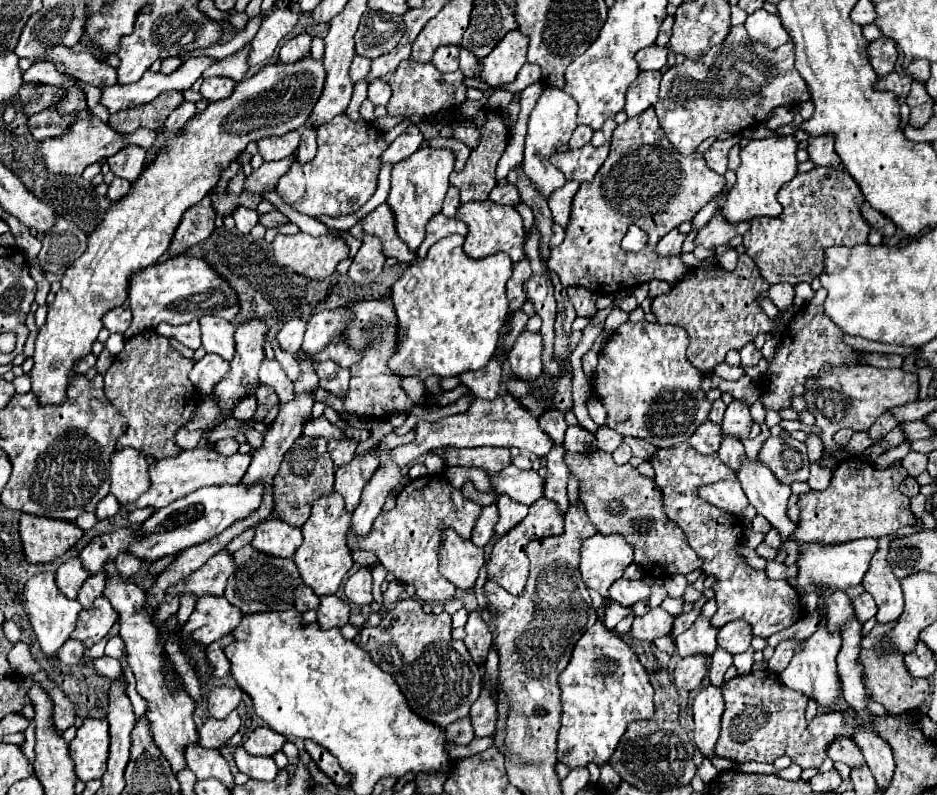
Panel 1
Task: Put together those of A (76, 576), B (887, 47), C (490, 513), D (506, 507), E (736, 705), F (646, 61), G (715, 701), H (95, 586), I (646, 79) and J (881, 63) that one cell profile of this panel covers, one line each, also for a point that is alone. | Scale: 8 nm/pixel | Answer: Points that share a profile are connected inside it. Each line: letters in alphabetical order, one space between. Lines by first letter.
A
B J
C
D
E
F
G
H
I

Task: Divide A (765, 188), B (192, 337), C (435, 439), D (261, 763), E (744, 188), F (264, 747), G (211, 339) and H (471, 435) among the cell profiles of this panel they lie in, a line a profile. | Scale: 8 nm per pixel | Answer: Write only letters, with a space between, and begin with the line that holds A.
A E
B
C H
D
F
G

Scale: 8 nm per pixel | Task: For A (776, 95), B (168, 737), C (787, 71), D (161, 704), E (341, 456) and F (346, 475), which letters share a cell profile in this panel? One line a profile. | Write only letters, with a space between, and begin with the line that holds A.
A C
B D
E
F

